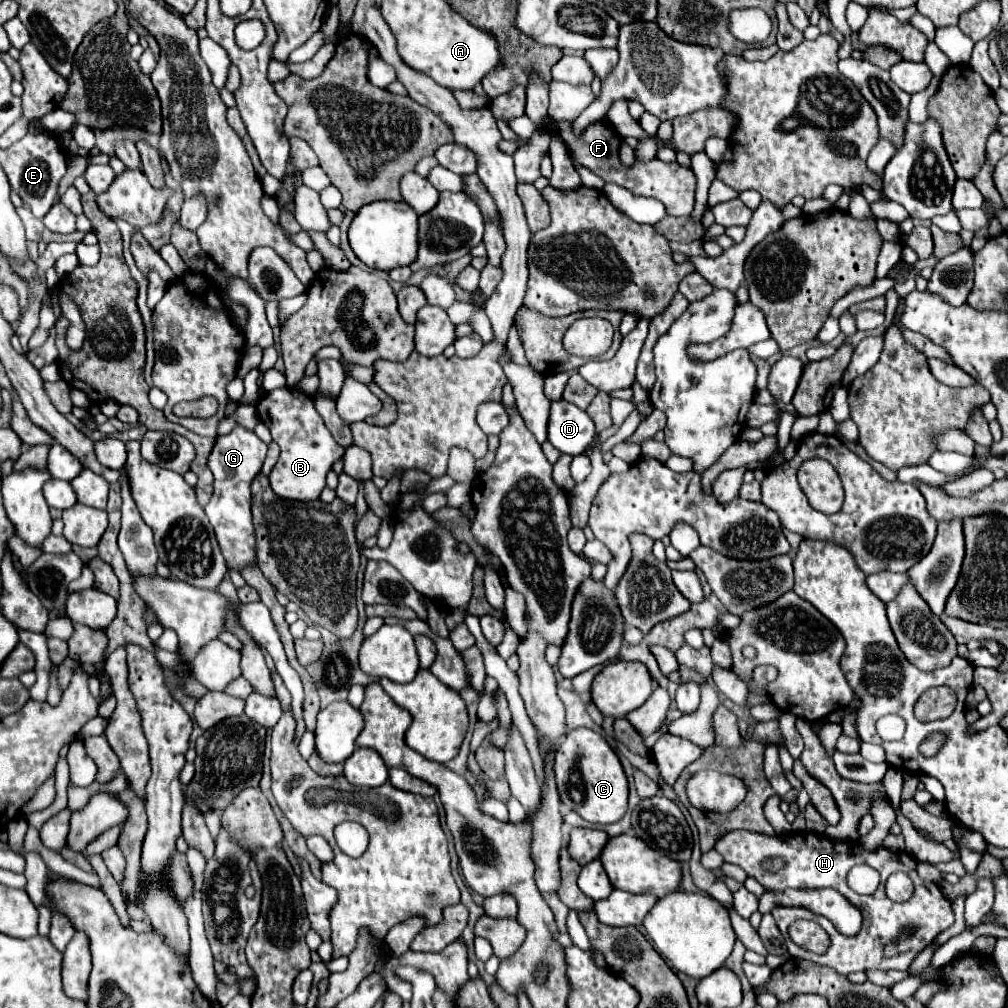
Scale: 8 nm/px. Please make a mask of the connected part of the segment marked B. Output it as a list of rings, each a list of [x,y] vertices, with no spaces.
[[[281,387],[265,393],[257,403],[259,419],[269,427],[273,441],[281,447],[281,455],[273,471],[269,473],[269,483],[275,495],[291,501],[315,501],[325,487],[325,477],[335,463],[341,459],[345,449],[331,437],[321,415],[313,405],[313,397],[301,393],[295,387]]]

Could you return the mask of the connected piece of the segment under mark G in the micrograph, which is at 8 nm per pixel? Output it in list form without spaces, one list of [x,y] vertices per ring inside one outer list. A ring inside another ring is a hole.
[[[235,427],[229,435],[221,435],[215,439],[213,451],[209,455],[209,469],[215,477],[215,491],[211,501],[205,507],[205,513],[215,529],[217,543],[225,557],[229,571],[241,571],[245,567],[257,565],[255,553],[255,527],[251,519],[251,481],[259,475],[261,465],[265,461],[267,445],[249,429]]]

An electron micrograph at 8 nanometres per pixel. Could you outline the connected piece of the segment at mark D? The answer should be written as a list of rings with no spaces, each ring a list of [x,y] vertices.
[[[565,399],[551,403],[547,439],[553,443],[553,447],[557,447],[561,453],[581,455],[585,453],[593,437],[593,421],[583,409],[567,403]]]

